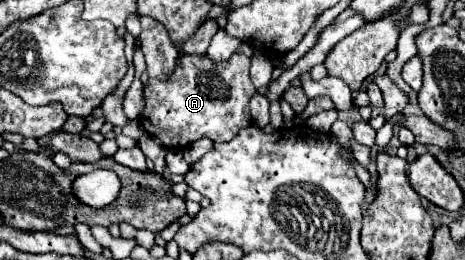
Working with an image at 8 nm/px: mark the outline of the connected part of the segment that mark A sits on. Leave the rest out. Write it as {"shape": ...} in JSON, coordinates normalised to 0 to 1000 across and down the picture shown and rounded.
{"shape":[[[503,204],[490,235],[482,242],[460,242],[443,212],[387,212],[383,242],[361,296],[361,312],[348,304],[323,304],[310,335],[310,427],[301,450],[305,496],[348,542],[357,573],[387,573],[404,565],[409,550],[447,527],[456,542],[495,542],[512,519],[516,496],[533,488],[542,473],[538,442],[538,381],[551,365],[551,335],[538,312],[533,288],[538,265],[538,219],[525,204]]]}

